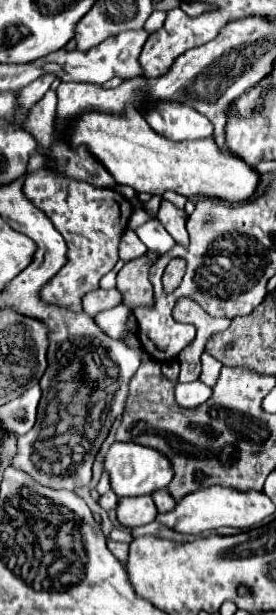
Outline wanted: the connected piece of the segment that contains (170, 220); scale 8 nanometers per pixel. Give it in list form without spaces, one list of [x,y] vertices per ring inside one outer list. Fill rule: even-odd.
[[[163,199],[157,212],[157,220],[171,232],[177,244],[185,246],[189,242],[186,230],[187,214],[183,210],[175,208],[171,202]]]

